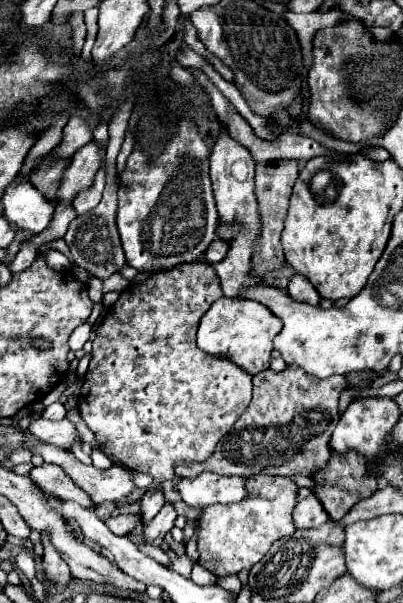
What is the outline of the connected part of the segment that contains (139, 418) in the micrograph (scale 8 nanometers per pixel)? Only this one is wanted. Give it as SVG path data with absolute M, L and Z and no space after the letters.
M196 260L196 262L188 262L188 264L180 264L172 270L164 270L154 274L152 278L148 278L142 284L134 284L128 286L118 302L114 306L110 306L110 310L106 312L100 328L96 330L96 338L92 342L92 360L90 360L90 368L84 376L84 384L78 396L78 410L82 420L86 422L86 426L94 432L96 442L100 444L100 450L104 454L110 454L114 460L118 460L120 464L150 474L156 482L166 482L174 478L174 468L180 462L204 462L214 454L216 444L220 442L220 438L224 434L228 434L234 426L234 422L242 416L242 412L248 408L250 404L250 396L252 396L252 376L246 374L244 370L240 370L240 366L236 366L234 362L228 362L224 358L216 358L216 356L208 356L202 350L198 350L196 346L196 328L198 322L202 318L202 314L208 310L208 306L212 306L212 302L216 302L218 298L222 298L222 290L220 290L220 280L216 278L216 272L208 266L208 262L204 260Z

